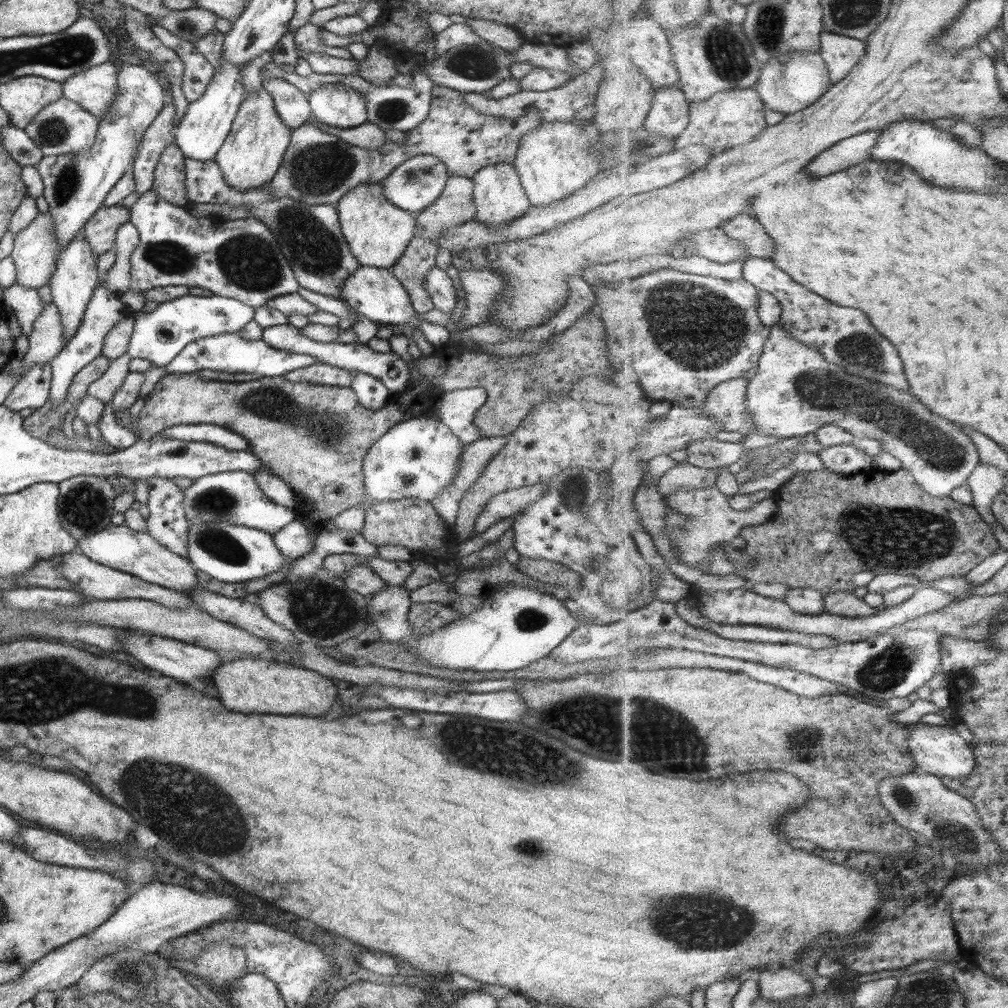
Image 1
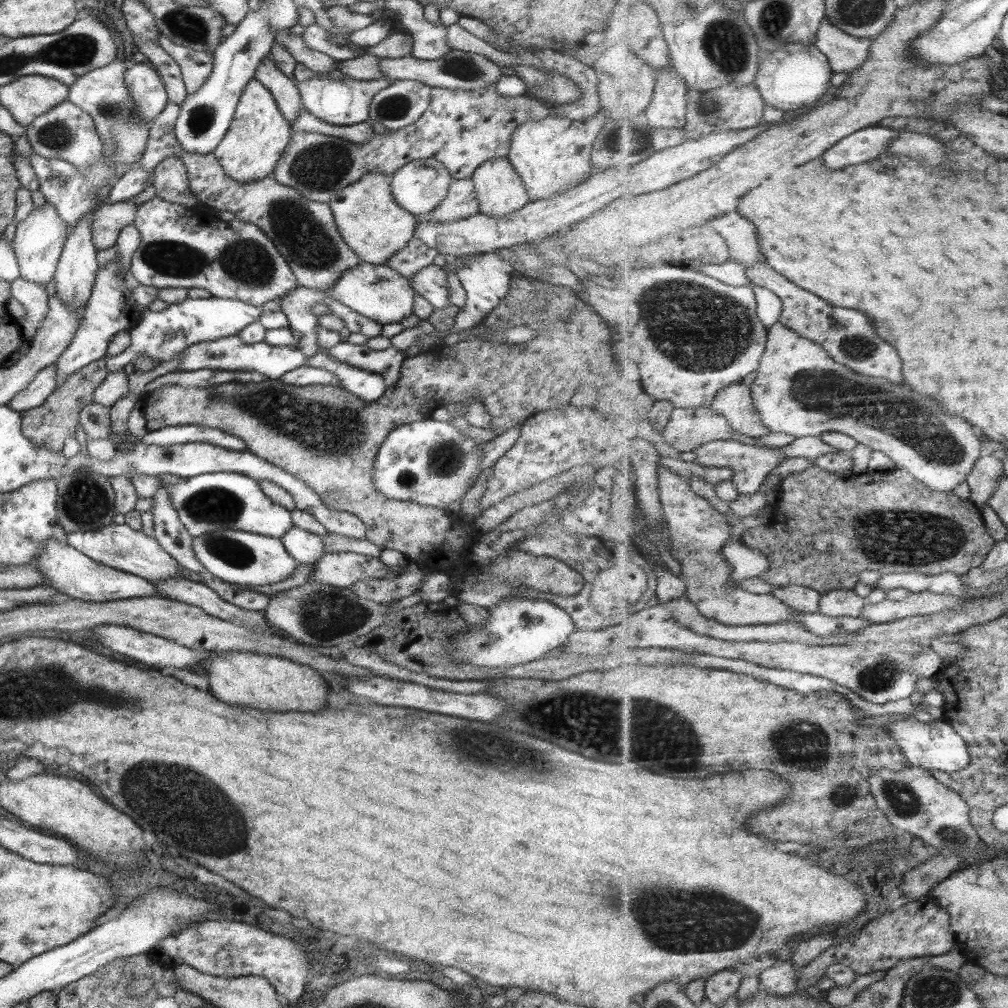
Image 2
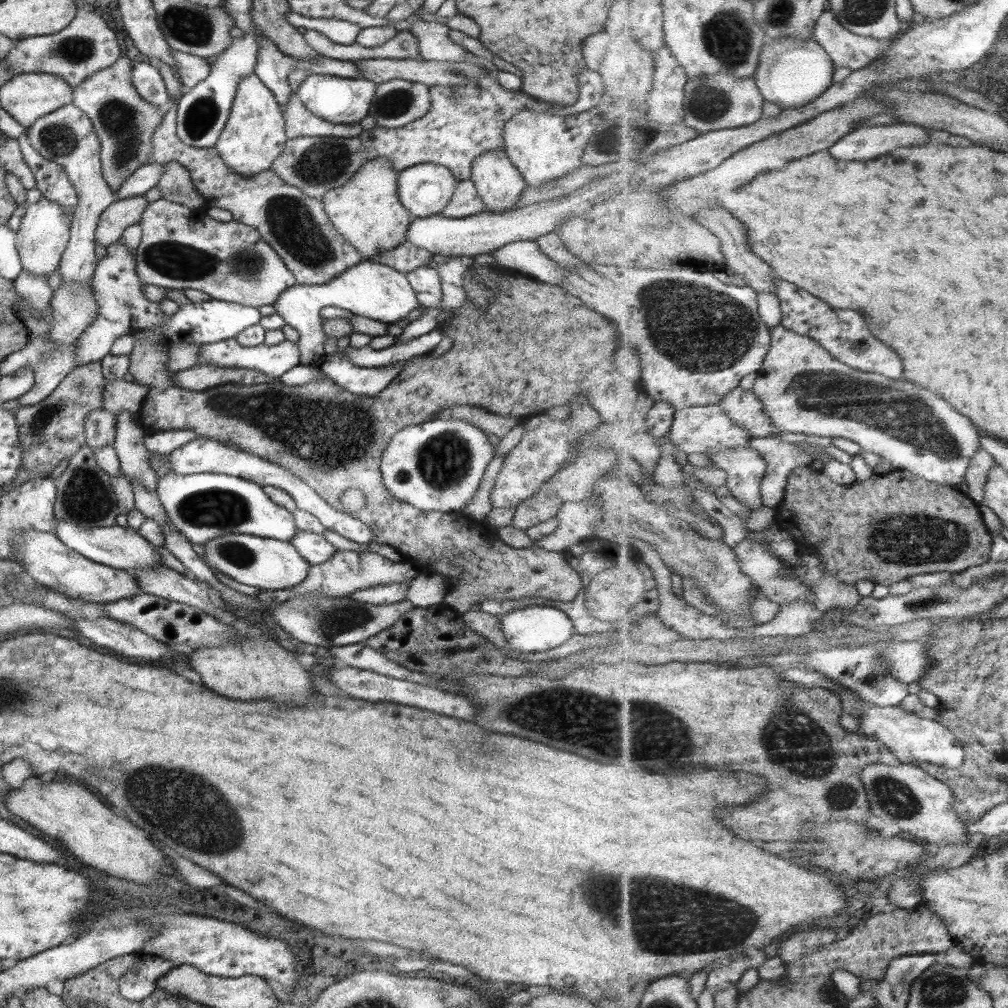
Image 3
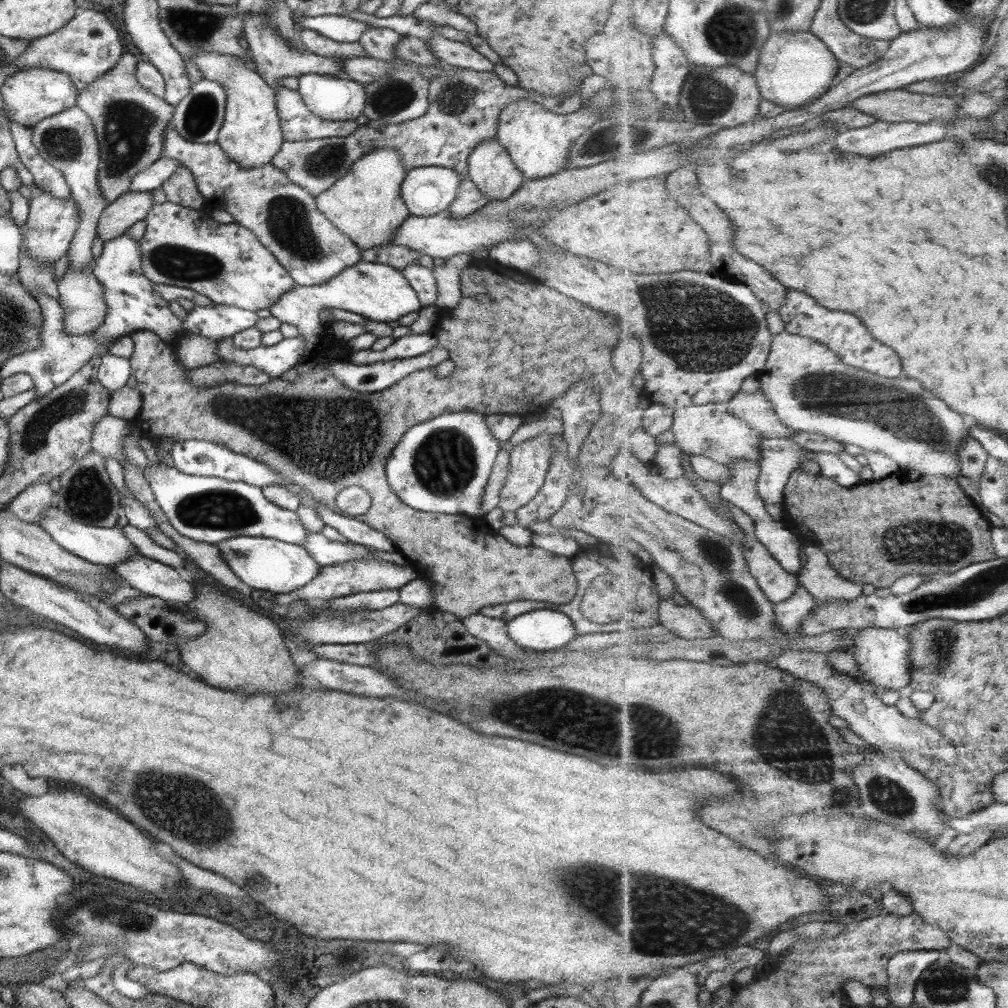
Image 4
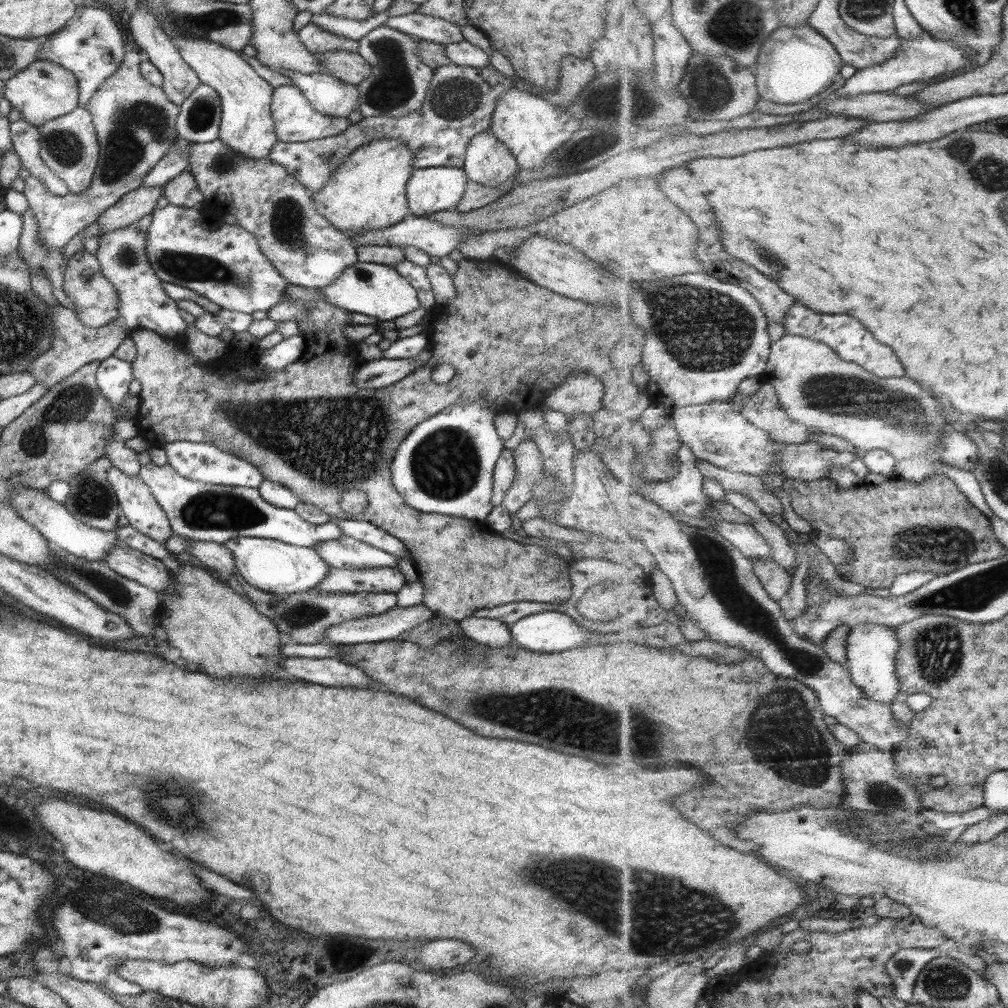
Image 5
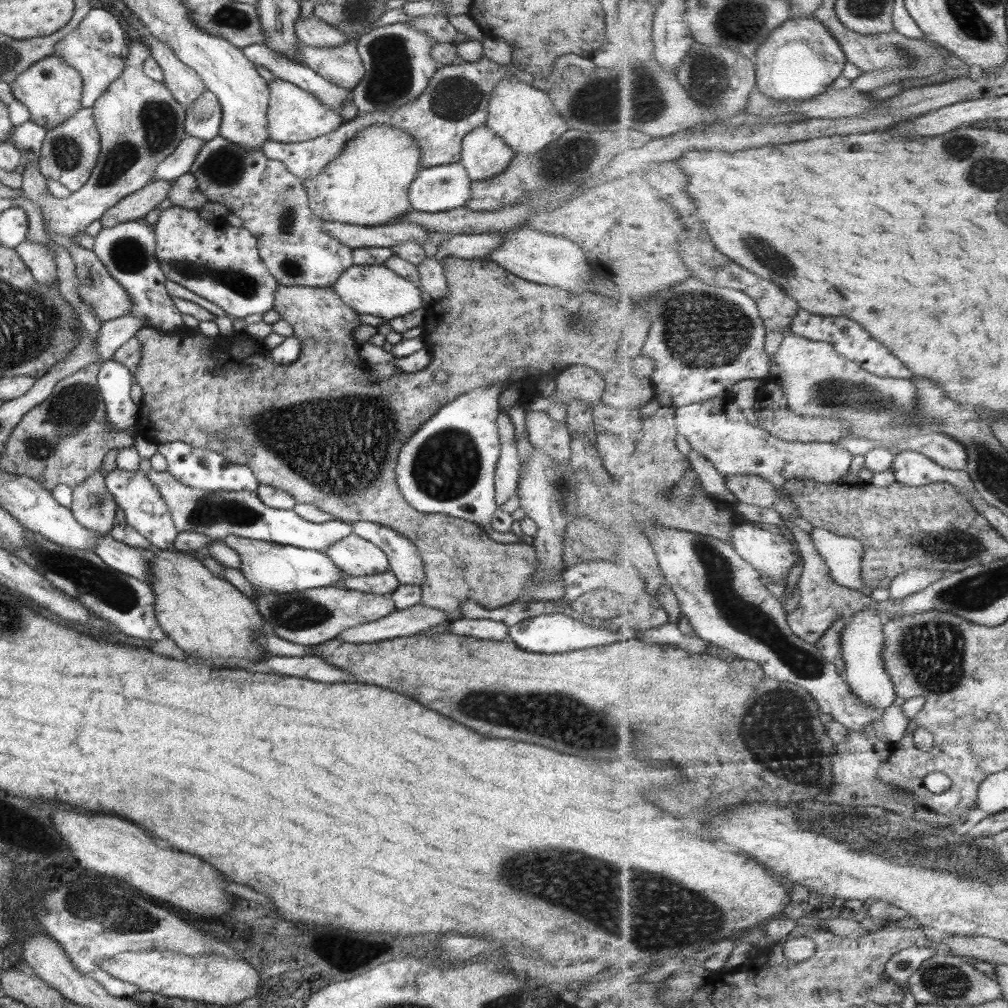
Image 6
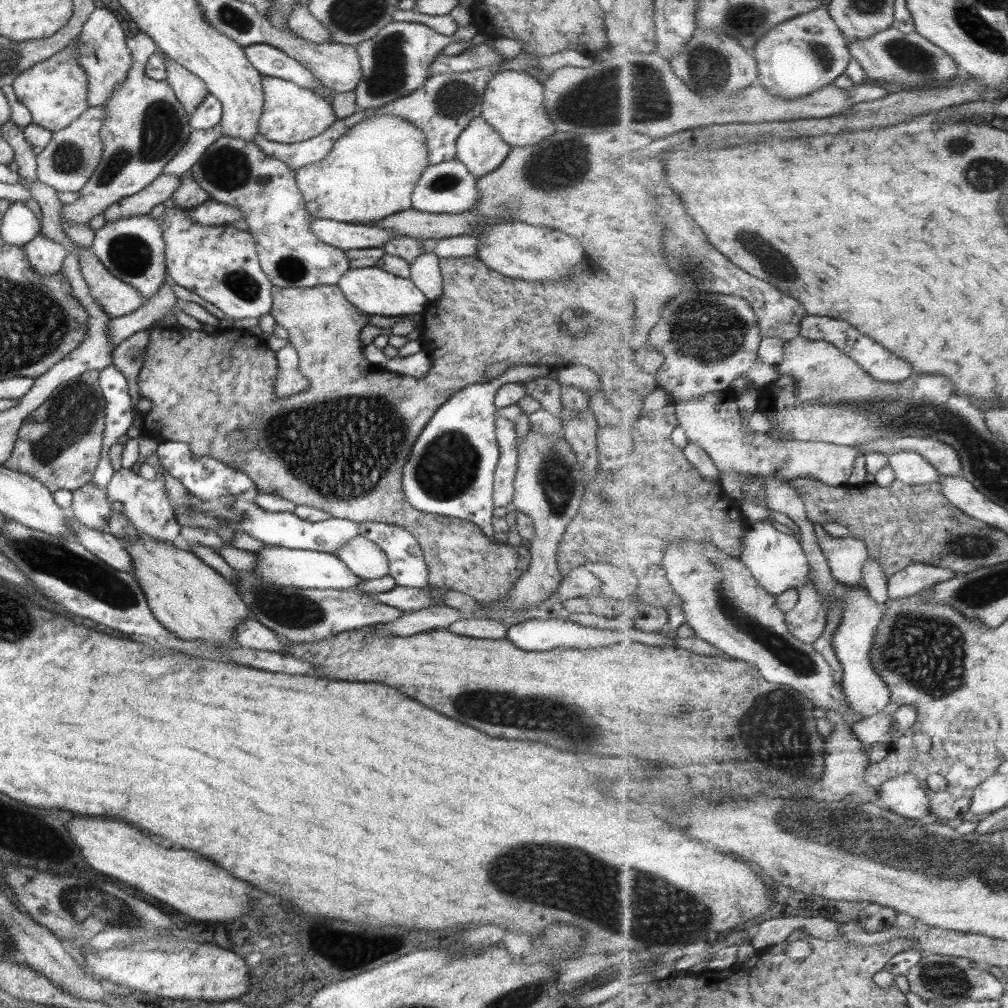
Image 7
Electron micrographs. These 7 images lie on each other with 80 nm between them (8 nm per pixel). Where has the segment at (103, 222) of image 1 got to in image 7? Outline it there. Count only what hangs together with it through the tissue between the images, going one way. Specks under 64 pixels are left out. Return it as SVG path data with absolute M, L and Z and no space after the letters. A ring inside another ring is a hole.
M161 173L143 190L116 200L103 211L105 223L119 217L146 215L154 206L170 198L180 185L181 176Z

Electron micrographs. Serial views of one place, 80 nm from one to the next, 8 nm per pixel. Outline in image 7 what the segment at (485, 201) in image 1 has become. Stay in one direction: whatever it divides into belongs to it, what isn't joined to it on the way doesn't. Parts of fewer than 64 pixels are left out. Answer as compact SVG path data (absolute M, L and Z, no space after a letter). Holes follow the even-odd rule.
M481 116L471 117L455 141L456 159L479 178L497 168L511 147Z

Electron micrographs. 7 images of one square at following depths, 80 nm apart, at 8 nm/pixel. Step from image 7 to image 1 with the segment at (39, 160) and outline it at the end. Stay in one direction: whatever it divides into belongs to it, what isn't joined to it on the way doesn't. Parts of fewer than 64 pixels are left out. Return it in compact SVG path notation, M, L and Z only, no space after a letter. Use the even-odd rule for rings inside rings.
M62 96L59 100L44 106L33 116L24 131L33 144L39 147L42 156L59 156L86 150L95 142L97 127L98 120L94 116ZM79 236L68 240L66 247L58 252L56 256L56 269L51 274L48 282L51 289L51 304L59 312L59 321L61 321L64 332L63 346L67 346L67 340L73 338L75 329L79 326L83 312L87 307L87 302L91 298L94 289L98 286L98 272L96 269L96 258L91 252L87 241Z

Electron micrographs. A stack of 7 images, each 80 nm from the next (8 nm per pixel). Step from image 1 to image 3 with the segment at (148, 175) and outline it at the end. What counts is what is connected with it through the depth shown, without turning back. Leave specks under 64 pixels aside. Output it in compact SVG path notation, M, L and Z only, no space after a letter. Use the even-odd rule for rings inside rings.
M168 103L163 108L162 119L152 134L151 163L164 164L173 161L184 166L190 174L191 182L198 193L204 198L204 207L215 206L223 208L232 214L235 222L254 228L261 240L264 240L273 252L281 259L285 268L294 277L296 284L321 285L340 276L344 270L359 264L363 260L358 250L355 250L329 222L328 216L323 212L320 199L314 199L303 194L299 188L285 184L270 168L244 177L229 168L214 146L207 148L183 146L176 135L176 105Z

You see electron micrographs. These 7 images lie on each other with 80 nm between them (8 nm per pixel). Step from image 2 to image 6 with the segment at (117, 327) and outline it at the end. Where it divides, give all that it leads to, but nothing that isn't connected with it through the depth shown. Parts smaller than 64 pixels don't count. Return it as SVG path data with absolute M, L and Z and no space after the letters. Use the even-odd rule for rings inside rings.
M143 219L130 220L109 228L101 227L90 249L106 268L108 276L131 298L131 309L127 316L135 316L144 322L145 327L158 329L162 333L181 332L185 326L181 322L181 314L166 294L163 284L166 280L155 256L154 238L152 225Z

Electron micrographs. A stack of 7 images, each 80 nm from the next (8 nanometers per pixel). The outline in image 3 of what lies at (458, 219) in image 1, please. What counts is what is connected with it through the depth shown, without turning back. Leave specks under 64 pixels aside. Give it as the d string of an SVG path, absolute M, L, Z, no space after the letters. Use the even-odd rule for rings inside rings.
M467 179L458 181L447 206L439 214L447 218L458 219L481 211L486 211L485 205L476 194L474 184Z

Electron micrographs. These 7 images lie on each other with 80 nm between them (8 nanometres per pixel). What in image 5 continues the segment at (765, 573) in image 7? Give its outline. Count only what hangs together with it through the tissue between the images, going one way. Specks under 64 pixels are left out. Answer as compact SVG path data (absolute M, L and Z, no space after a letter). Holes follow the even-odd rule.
M718 520L714 522L715 530L721 533L727 540L730 540L743 555L749 559L774 560L772 548L769 541L762 537L762 534L749 524L738 524Z

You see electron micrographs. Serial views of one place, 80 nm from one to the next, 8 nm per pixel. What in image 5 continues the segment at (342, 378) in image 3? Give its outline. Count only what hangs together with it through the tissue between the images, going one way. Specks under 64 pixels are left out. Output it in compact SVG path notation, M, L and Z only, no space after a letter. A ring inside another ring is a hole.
M381 357L371 362L363 362L353 373L352 381L359 389L376 389L390 386L396 380L407 376L417 367L410 358L388 359Z

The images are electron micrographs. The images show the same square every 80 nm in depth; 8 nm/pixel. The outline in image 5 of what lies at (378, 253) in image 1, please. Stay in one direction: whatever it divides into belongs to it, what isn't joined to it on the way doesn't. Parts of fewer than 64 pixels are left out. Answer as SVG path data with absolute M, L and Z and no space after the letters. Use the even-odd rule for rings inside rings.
M375 137L361 143L324 180L319 190L311 195L319 216L341 232L374 231L411 214L406 199L406 184L414 171L412 152L400 140Z

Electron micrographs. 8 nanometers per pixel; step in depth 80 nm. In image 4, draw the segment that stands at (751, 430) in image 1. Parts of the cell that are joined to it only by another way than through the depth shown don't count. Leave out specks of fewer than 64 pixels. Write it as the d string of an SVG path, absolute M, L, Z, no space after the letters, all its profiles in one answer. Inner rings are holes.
M763 389L748 393L739 391L727 404L729 412L757 429L764 438L790 438L794 429L779 420L775 407Z

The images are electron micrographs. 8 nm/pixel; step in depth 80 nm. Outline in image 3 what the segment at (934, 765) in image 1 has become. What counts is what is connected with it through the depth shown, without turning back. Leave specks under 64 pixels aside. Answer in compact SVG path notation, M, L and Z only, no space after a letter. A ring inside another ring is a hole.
M863 701L857 716L861 718L859 732L886 744L901 763L914 764L916 762L937 764L943 768L961 768L965 764L966 752L962 742L955 733L935 719L920 717L907 713L896 706L882 707L871 701Z

